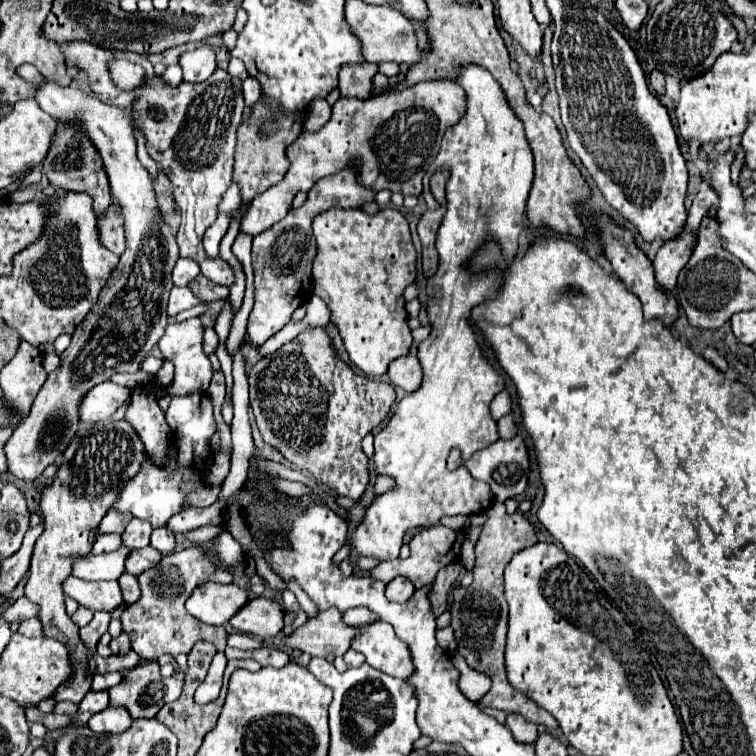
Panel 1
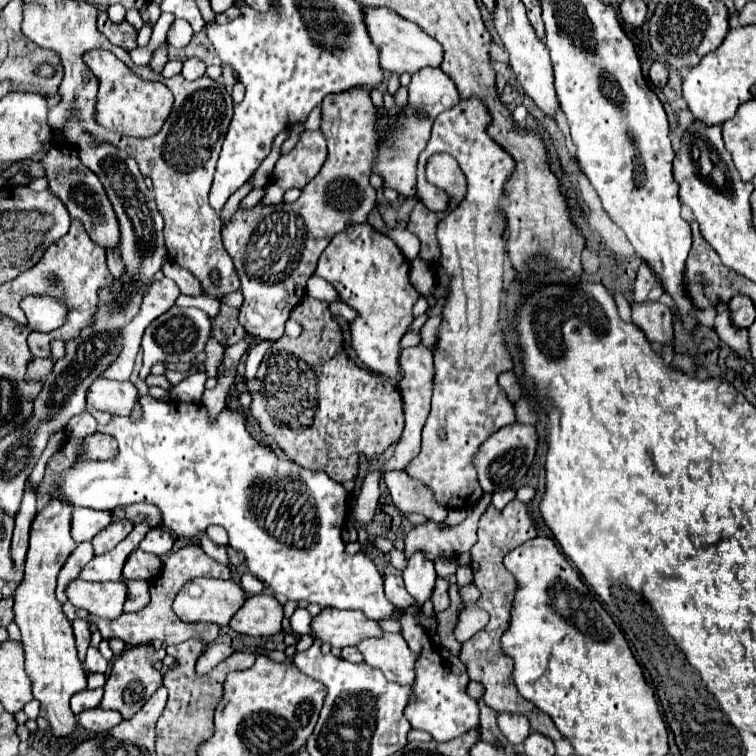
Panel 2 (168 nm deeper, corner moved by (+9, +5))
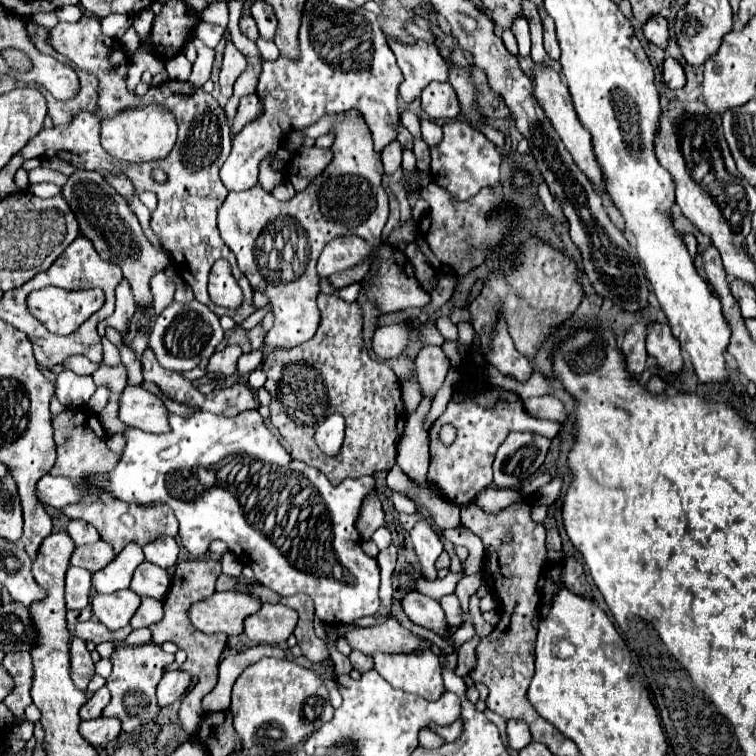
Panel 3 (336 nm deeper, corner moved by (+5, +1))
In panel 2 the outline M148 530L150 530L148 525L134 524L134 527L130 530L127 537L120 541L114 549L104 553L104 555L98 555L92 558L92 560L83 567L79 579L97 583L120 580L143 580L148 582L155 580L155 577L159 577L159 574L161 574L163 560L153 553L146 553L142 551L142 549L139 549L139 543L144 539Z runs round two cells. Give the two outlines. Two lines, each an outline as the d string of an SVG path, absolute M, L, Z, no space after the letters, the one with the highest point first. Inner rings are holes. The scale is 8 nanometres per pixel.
M134 524L130 533L114 549L104 555L98 555L83 567L79 579L83 581L107 583L123 580L123 568L130 553L139 548L150 527L145 524Z
M136 549L125 561L123 568L123 580L153 581L161 574L163 560L153 553L146 553L142 549Z

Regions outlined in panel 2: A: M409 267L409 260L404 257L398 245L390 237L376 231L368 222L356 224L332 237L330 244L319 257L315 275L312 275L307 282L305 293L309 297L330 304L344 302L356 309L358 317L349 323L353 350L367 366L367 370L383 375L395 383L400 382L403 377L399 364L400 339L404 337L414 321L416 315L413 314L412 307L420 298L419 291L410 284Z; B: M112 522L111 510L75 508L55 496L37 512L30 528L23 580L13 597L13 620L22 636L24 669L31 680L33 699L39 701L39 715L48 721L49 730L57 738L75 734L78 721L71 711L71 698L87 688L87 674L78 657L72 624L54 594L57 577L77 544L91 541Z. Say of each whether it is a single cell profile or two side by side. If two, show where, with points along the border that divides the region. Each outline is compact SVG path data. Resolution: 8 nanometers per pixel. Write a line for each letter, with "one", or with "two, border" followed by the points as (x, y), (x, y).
A: two, border (315, 274), (325, 278), (336, 289), (341, 301)
B: two, border (74, 507), (70, 514), (70, 534), (77, 543)

